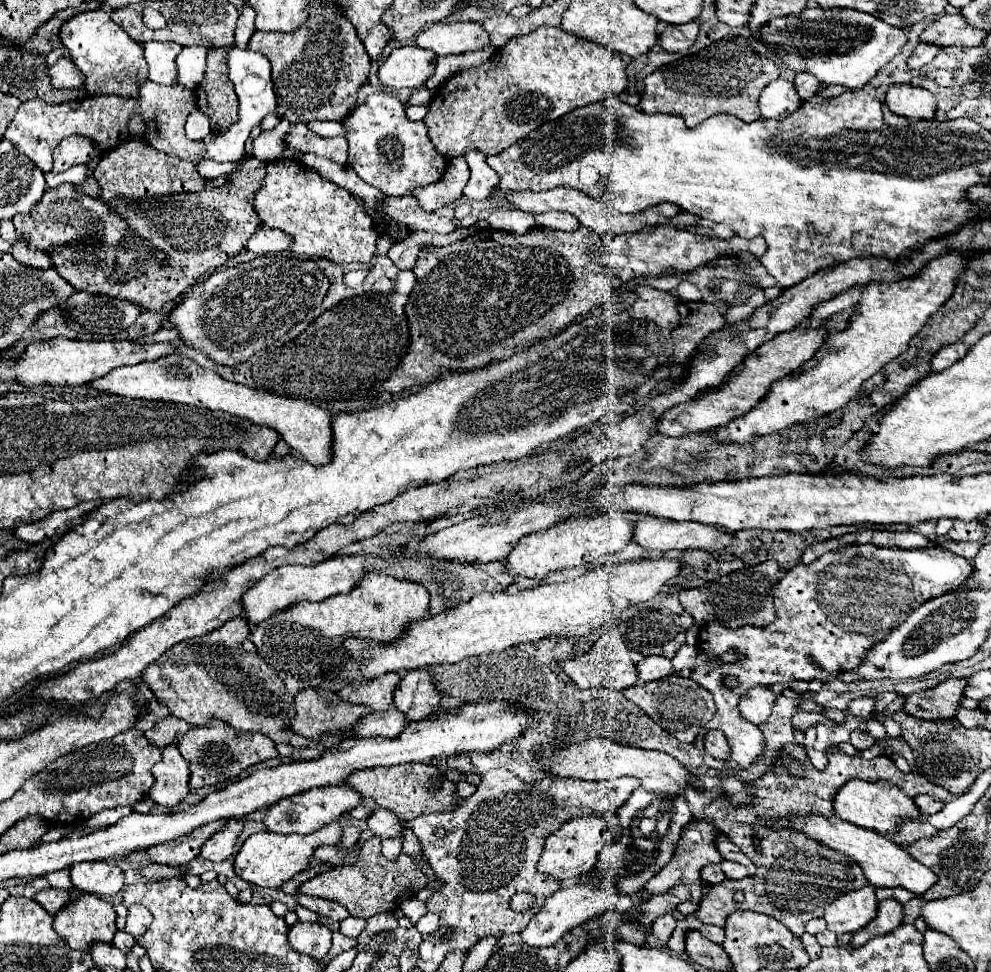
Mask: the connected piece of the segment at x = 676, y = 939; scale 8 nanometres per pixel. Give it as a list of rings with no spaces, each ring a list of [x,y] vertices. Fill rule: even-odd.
[[[677,908],[672,911],[672,914],[677,921],[677,929],[673,931],[673,935],[671,935],[667,947],[675,953],[675,951],[683,951],[683,949],[685,949],[685,941],[683,941],[683,937],[685,937],[685,933],[689,931],[689,927],[685,925],[685,918]]]

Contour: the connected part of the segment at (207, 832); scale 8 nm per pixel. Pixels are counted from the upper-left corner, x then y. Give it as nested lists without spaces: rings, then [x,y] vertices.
[[[219,819],[219,821],[211,821],[203,827],[193,829],[189,835],[179,837],[177,841],[167,841],[161,845],[153,845],[149,849],[149,859],[155,863],[165,863],[165,865],[187,865],[193,857],[197,857],[197,853],[201,851],[203,843],[215,835],[217,831],[225,829],[227,821]]]

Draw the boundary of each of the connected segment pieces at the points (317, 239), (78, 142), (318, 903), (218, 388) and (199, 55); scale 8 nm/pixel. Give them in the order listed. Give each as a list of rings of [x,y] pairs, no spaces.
[[[289,161],[267,163],[267,177],[255,195],[255,211],[265,225],[289,233],[295,239],[291,251],[299,255],[317,255],[341,265],[353,261],[369,263],[375,255],[375,239],[379,233],[373,227],[373,219],[363,211],[361,201],[307,165]]]
[[[79,135],[67,137],[53,151],[53,169],[51,169],[51,173],[57,175],[57,173],[67,171],[73,165],[89,163],[91,157],[99,155],[99,153],[101,153],[101,149],[93,143],[93,139],[79,137]]]
[[[297,893],[297,903],[307,907],[309,911],[315,911],[317,915],[321,917],[329,917],[331,921],[343,921],[349,917],[349,913],[335,901],[327,901],[327,899],[317,899],[317,897],[311,897],[311,895],[305,895],[305,893]]]
[[[169,355],[157,361],[145,361],[131,367],[119,367],[107,373],[105,377],[89,383],[93,389],[133,397],[133,399],[159,399],[159,401],[175,401],[185,405],[207,407],[213,411],[225,411],[233,417],[247,419],[255,425],[267,425],[281,435],[281,439],[309,463],[327,463],[329,447],[331,447],[331,413],[303,399],[291,399],[273,395],[267,391],[257,391],[241,383],[231,383],[219,377],[215,371],[199,367],[191,359],[183,355]]]
[[[183,47],[177,55],[177,85],[197,89],[203,83],[207,62],[207,48]]]

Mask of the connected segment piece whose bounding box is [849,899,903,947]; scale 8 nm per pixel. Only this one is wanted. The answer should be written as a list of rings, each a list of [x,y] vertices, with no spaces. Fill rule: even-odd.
[[[885,899],[879,903],[879,911],[871,923],[867,923],[863,929],[853,933],[851,943],[853,947],[861,947],[873,937],[881,937],[891,933],[895,927],[899,927],[903,921],[903,905],[895,899]]]

